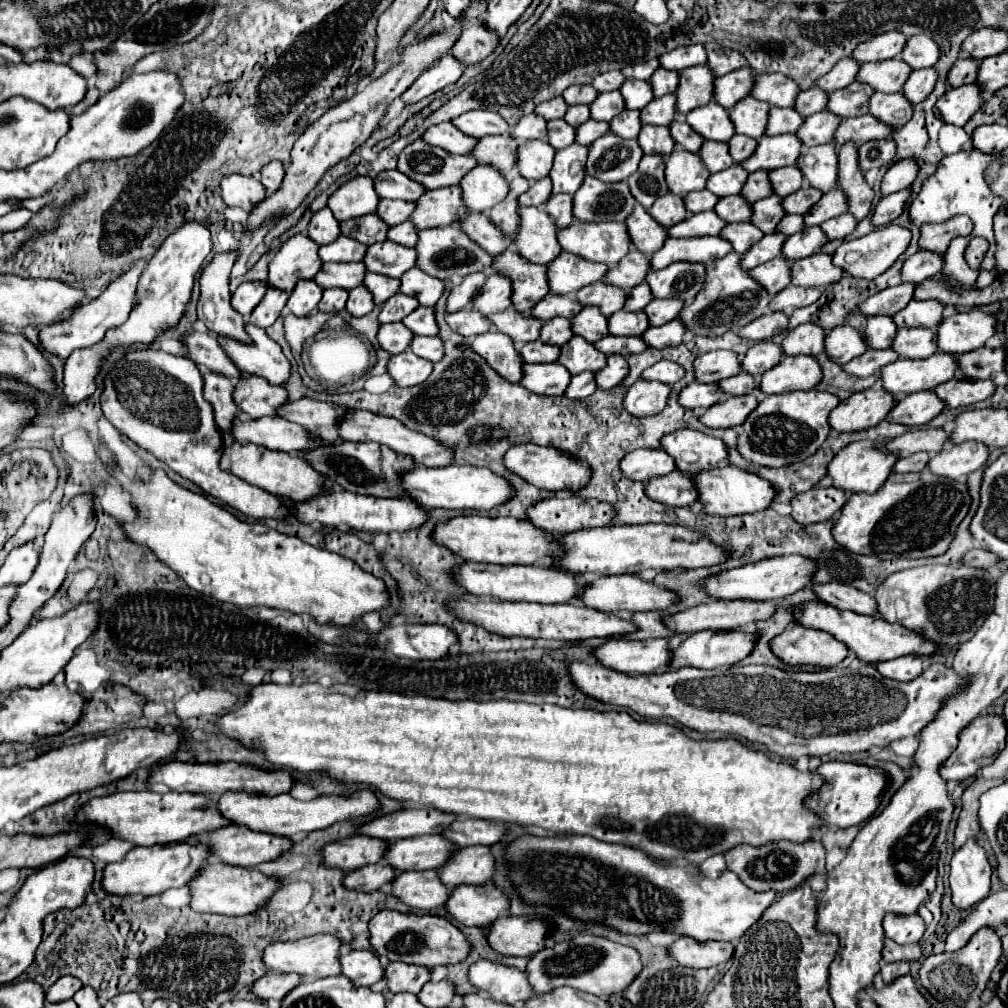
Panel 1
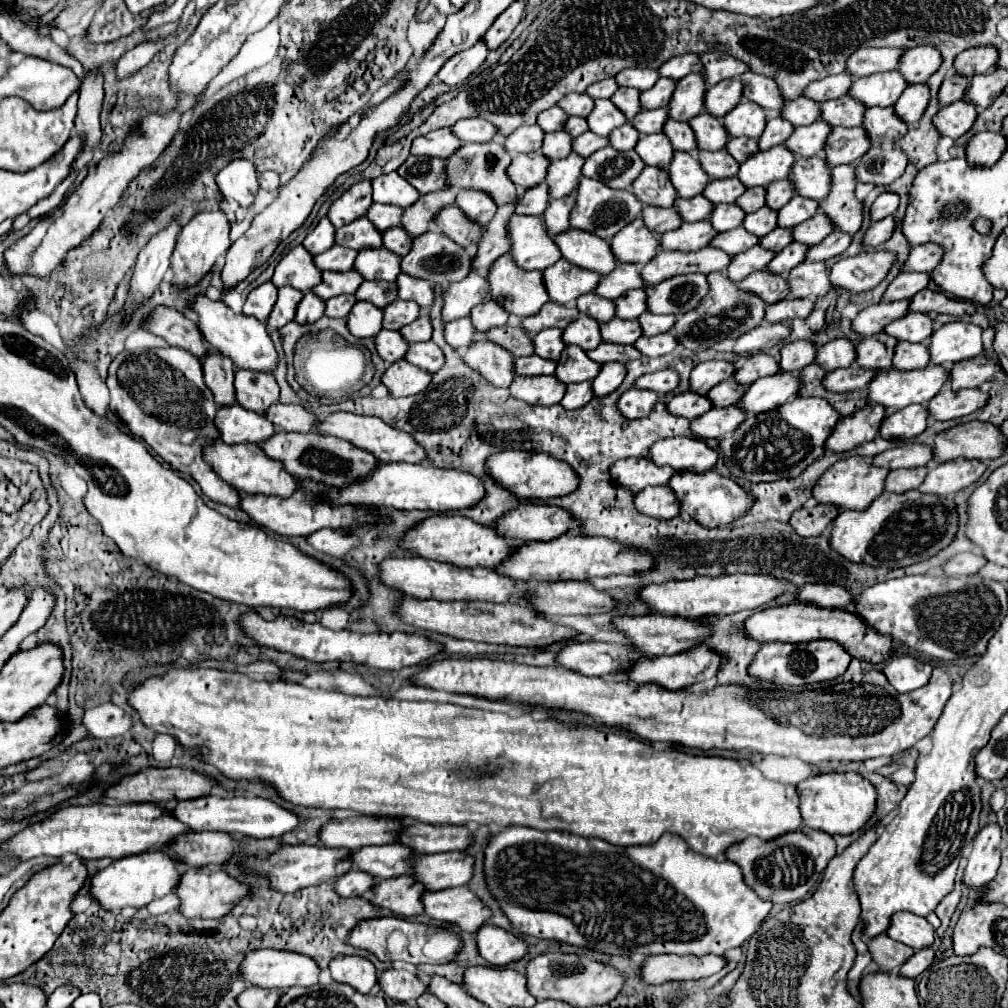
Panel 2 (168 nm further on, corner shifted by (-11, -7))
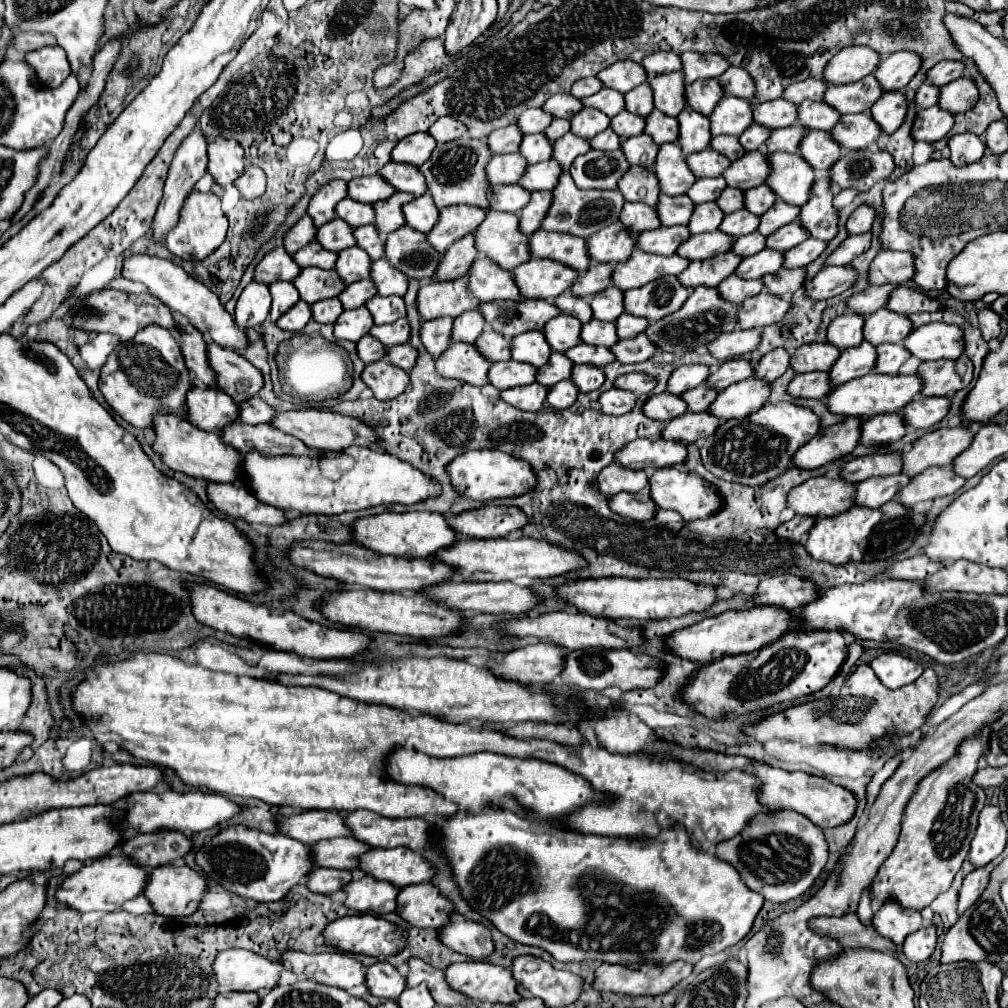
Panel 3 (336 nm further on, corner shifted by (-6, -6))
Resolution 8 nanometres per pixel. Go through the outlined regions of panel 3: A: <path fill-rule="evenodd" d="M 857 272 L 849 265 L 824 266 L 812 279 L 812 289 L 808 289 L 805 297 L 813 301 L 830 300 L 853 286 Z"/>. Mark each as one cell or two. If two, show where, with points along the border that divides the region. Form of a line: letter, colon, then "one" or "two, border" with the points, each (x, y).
A: one

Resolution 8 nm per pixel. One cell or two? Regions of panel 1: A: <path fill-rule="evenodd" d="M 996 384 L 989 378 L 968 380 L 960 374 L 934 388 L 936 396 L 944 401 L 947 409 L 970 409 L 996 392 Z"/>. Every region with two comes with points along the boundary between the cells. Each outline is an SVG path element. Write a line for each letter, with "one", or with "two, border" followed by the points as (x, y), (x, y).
A: one

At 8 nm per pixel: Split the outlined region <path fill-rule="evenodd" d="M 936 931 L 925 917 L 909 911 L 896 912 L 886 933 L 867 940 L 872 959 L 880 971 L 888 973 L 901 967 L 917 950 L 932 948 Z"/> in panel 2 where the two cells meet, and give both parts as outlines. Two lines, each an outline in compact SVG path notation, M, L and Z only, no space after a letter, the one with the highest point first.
M909 911L896 912L886 934L896 942L902 942L915 951L932 948L936 931L925 917Z
M879 934L872 940L867 940L872 959L880 966L880 971L888 973L901 967L915 954L915 950L902 942L896 942L888 934Z

